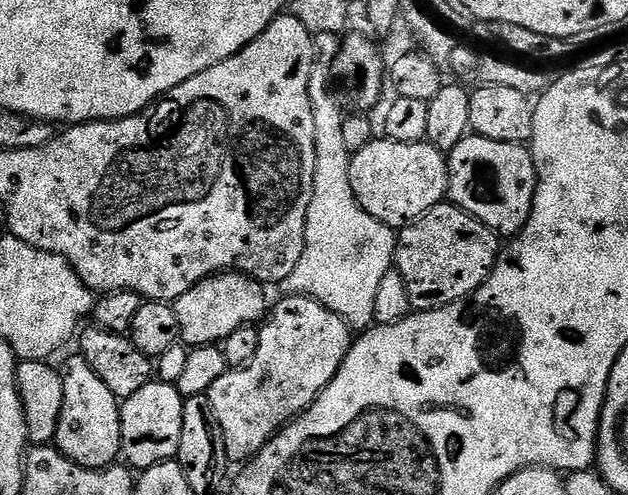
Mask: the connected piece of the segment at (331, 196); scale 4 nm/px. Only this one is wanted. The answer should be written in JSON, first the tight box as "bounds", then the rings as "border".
{"bounds":[285,34,398,330],"border":[[[339,34],[314,36],[317,53],[314,69],[308,82],[308,94],[312,98],[312,118],[316,122],[316,174],[312,182],[312,202],[306,219],[306,245],[296,270],[285,280],[287,293],[310,296],[327,310],[345,320],[354,330],[366,330],[374,324],[376,290],[384,274],[394,267],[394,251],[398,249],[395,229],[372,218],[368,210],[360,206],[356,194],[352,194],[350,157],[352,153],[344,142],[343,105],[332,87],[334,59],[342,45]]]}

